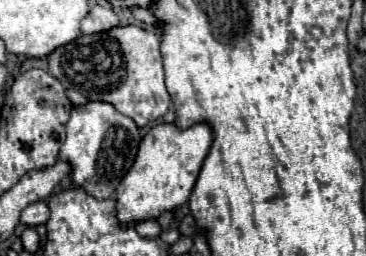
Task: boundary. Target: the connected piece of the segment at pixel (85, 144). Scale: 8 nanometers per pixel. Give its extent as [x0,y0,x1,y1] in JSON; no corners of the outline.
[60,101,140,199]

